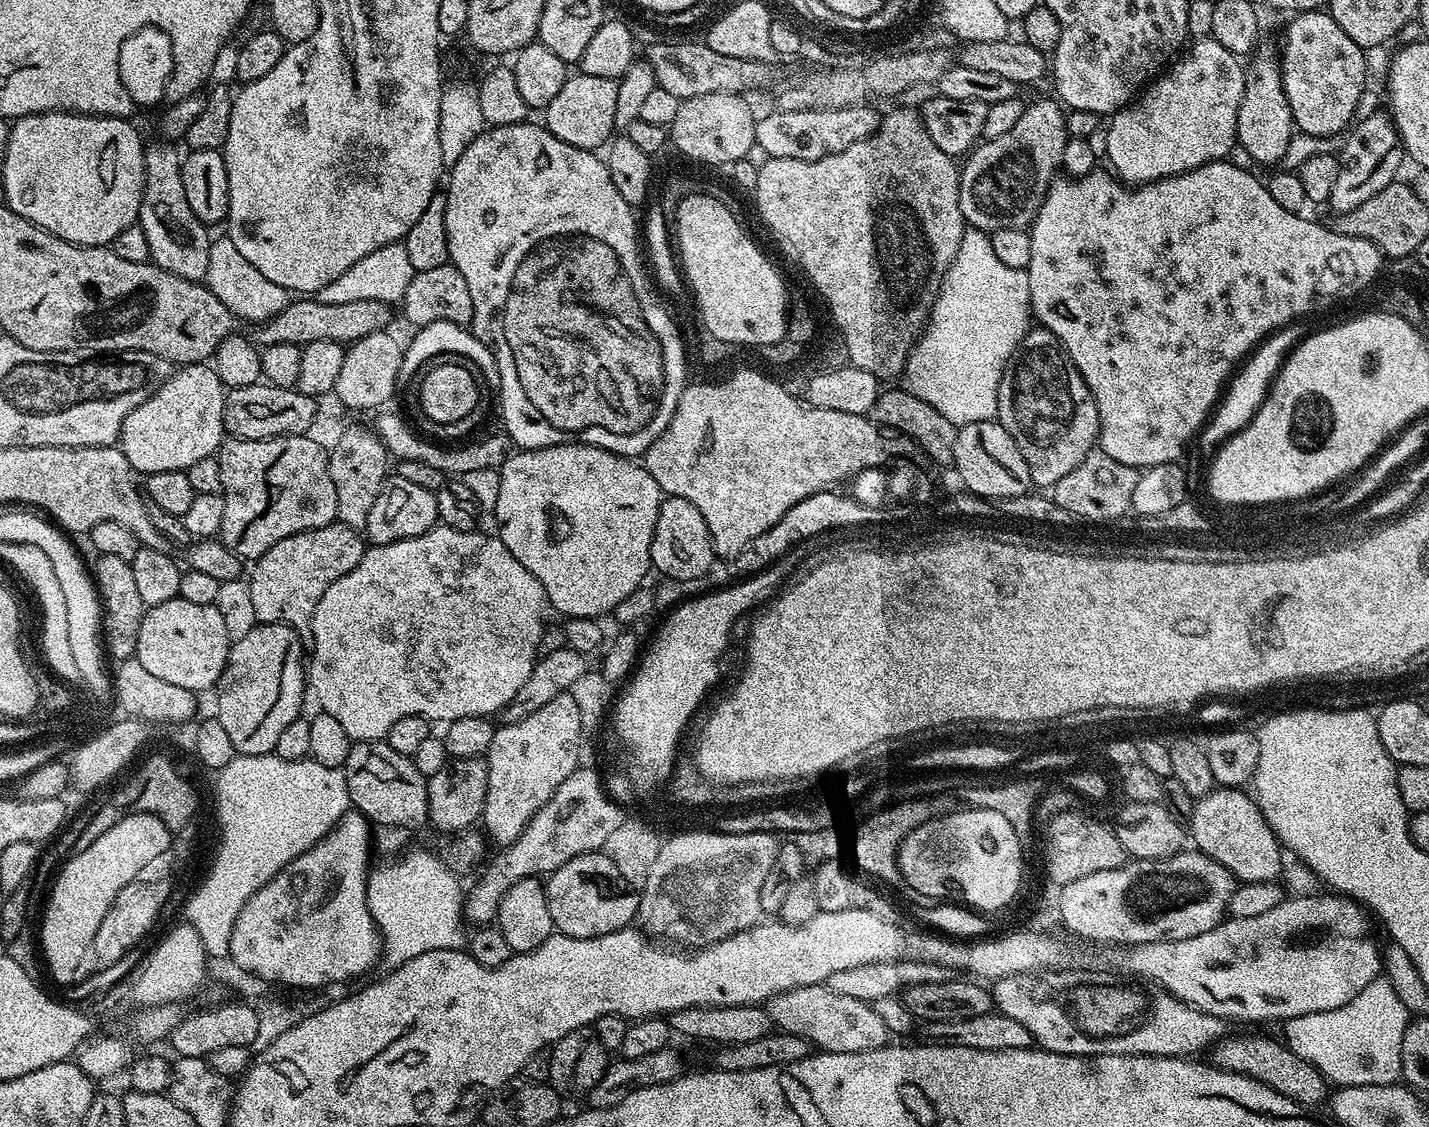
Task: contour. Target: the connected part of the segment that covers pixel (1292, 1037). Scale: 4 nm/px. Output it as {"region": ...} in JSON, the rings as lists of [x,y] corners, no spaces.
{"region":[[[1378,978],[1374,982],[1370,982],[1370,986],[1366,986],[1363,990],[1358,990],[1358,994],[1354,998],[1350,998],[1350,1002],[1346,1002],[1346,1006],[1338,1006],[1338,1010],[1322,1010],[1318,1014],[1302,1014],[1295,1016],[1289,1020],[1283,1021],[1284,1036],[1283,1043],[1288,1045],[1290,1050],[1294,1050],[1294,1054],[1298,1054],[1298,1058],[1302,1058],[1306,1062],[1310,1062],[1310,1066],[1314,1066],[1324,1076],[1325,1080],[1336,1086],[1349,1088],[1350,1086],[1382,1086],[1383,1084],[1394,1084],[1401,1079],[1400,1071],[1402,1070],[1402,1034],[1406,1034],[1406,1026],[1410,1019],[1410,1013],[1406,1010],[1406,1006],[1402,1006],[1402,1002],[1398,999],[1398,994],[1394,994],[1394,986],[1390,986],[1390,982],[1383,978]]]}

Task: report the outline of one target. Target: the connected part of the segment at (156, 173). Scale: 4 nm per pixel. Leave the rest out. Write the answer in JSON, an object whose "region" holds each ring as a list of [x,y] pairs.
{"region":[[[156,138],[153,144],[151,141],[144,149],[144,189],[138,223],[142,234],[146,234],[146,242],[150,245],[151,263],[170,274],[178,274],[178,278],[203,282],[206,278],[206,265],[210,263],[212,240],[210,235],[208,236],[209,229],[198,218],[198,214],[190,210],[190,202],[186,199],[186,186],[182,186],[182,152],[172,144],[175,143]]]}

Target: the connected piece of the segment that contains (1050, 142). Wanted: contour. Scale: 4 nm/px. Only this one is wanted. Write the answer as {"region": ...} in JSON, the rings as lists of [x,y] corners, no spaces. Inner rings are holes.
{"region":[[[1055,99],[1052,100],[1029,103],[1022,118],[1018,118],[1018,123],[1008,133],[1002,134],[1002,138],[984,140],[967,153],[963,161],[965,164],[960,168],[960,209],[969,229],[991,234],[994,230],[1027,229],[1031,225],[1036,211],[1040,209],[1040,203],[1044,200],[1048,183],[1061,167],[1062,150],[1070,139],[1064,121],[1065,109]]]}

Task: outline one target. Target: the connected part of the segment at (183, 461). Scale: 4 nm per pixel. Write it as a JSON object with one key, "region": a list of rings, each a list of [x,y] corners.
{"region":[[[204,362],[177,367],[172,377],[122,422],[118,447],[126,454],[133,473],[182,472],[201,458],[216,456],[226,439],[225,395],[215,367]]]}

